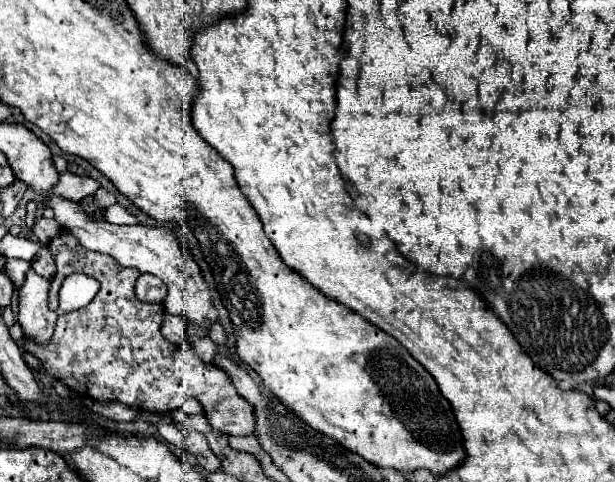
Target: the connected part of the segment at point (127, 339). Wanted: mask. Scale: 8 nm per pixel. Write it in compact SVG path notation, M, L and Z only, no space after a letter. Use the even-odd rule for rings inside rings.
M66 228L50 240L48 250L56 262L56 276L52 278L48 292L48 306L52 312L58 310L58 290L72 272L84 272L96 278L100 282L100 292L86 308L58 316L56 332L48 346L34 346L34 342L24 344L26 350L44 364L44 384L50 384L50 378L46 378L48 372L80 396L118 400L126 406L154 414L173 414L180 410L185 398L192 397L204 406L210 426L218 432L226 436L254 434L254 406L238 396L230 378L222 374L218 366L204 364L190 346L184 350L162 338L160 324L164 308L136 298L134 284L140 276L138 270L122 268L110 256L82 248L78 238ZM190 374L198 374L202 380L194 380Z

